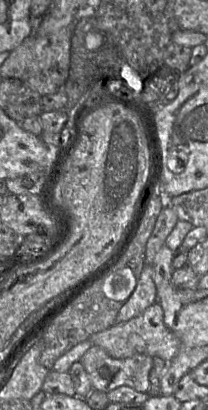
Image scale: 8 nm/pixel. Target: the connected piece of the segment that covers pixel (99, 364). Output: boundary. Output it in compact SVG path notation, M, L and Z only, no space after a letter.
M92 345L79 360L95 390L108 393L120 386L129 386L147 393L153 358L137 354L125 359L111 357L104 349Z

